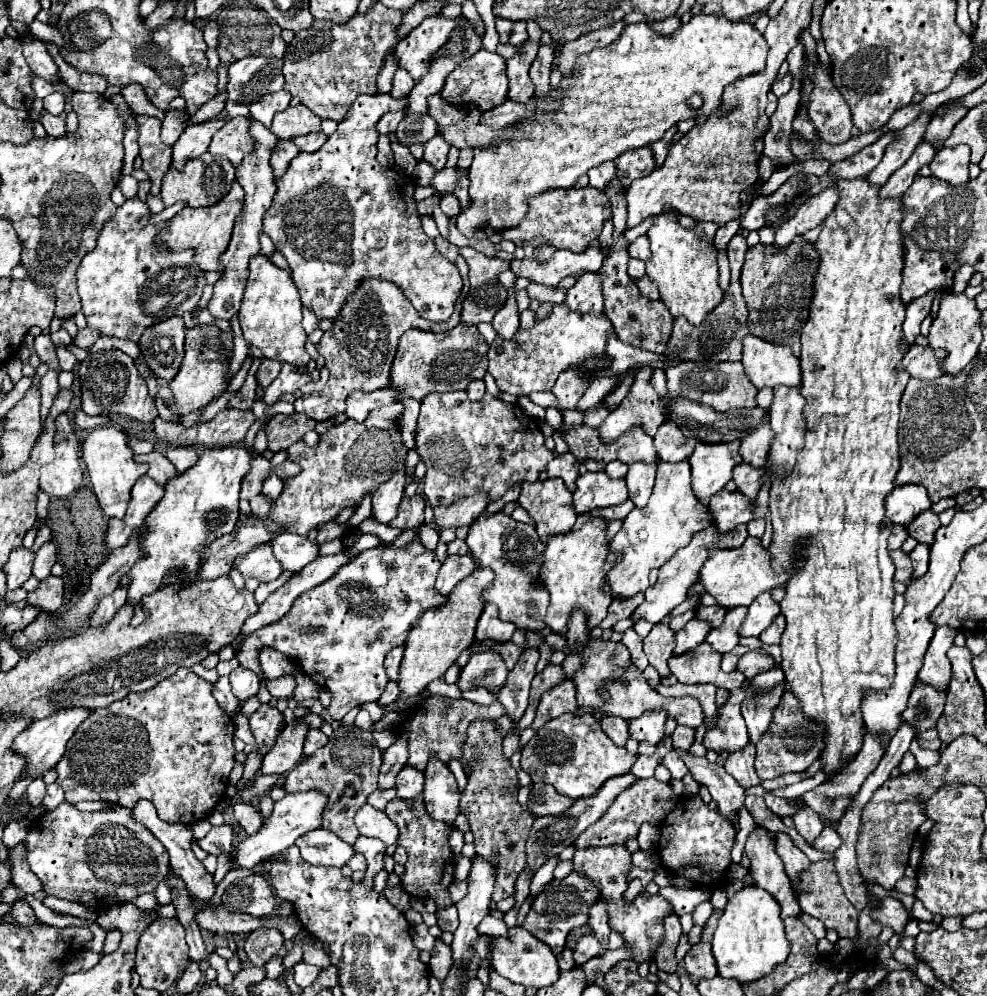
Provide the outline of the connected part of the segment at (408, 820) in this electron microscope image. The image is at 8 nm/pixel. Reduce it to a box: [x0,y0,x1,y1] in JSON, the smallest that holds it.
[386,794,454,912]

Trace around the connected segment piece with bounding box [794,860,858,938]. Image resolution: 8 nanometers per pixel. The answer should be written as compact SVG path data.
M820 860L820 862L814 862L814 864L810 866L810 872L816 874L816 876L820 876L820 878L822 878L822 884L816 882L816 884L814 884L814 892L810 892L810 894L808 894L808 892L802 894L802 892L798 892L798 888L794 888L802 912L818 918L820 922L826 924L826 928L834 928L840 938L852 938L852 936L856 936L856 932L858 932L858 910L856 910L856 908L852 906L852 902L844 896L844 890L842 890L842 886L840 886L840 882L838 882L834 864L832 864L830 860Z

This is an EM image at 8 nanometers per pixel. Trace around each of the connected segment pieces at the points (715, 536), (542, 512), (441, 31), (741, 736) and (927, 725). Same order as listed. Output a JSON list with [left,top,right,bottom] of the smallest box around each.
[[634,526,748,624],[518,478,576,544],[394,16,454,80],[702,698,748,754],[900,680,946,734]]

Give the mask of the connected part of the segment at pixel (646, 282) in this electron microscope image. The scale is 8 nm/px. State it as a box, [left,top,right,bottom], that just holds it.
[636,276,658,300]

